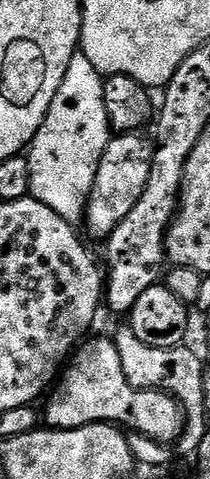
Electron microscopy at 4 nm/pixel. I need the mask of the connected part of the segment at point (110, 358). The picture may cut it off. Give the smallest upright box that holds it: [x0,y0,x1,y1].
[43,336,185,442]

